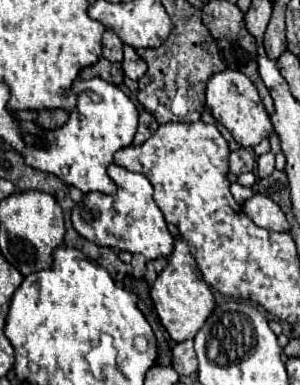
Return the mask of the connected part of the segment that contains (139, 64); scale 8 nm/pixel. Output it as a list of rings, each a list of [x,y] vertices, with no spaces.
[[[124,45],[124,61],[122,61],[124,75],[132,81],[138,81],[146,73],[146,63],[136,55],[136,51],[130,45]]]

